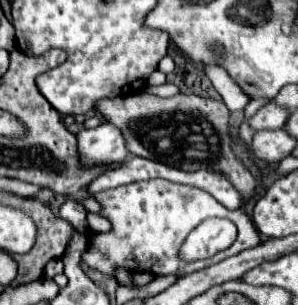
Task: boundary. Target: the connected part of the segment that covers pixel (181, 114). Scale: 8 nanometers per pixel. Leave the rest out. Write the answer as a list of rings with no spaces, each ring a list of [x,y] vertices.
[[[137,92],[133,96],[117,96],[109,100],[99,100],[95,110],[103,120],[111,122],[123,132],[129,154],[157,160],[161,164],[195,172],[209,170],[223,174],[241,194],[249,200],[255,192],[255,178],[247,168],[233,156],[229,138],[229,110],[223,102],[201,98],[193,94],[177,94],[173,98],[159,98],[155,94]]]

